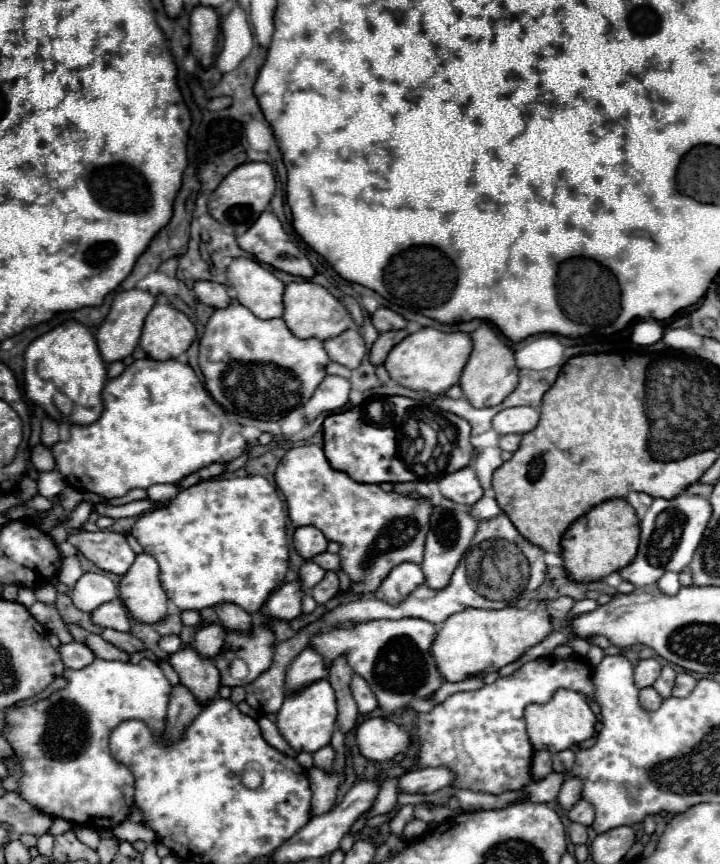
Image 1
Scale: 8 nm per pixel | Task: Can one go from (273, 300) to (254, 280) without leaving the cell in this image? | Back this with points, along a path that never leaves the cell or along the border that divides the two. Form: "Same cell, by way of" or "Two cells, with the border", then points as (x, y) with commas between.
Same cell, by way of (266, 297)

